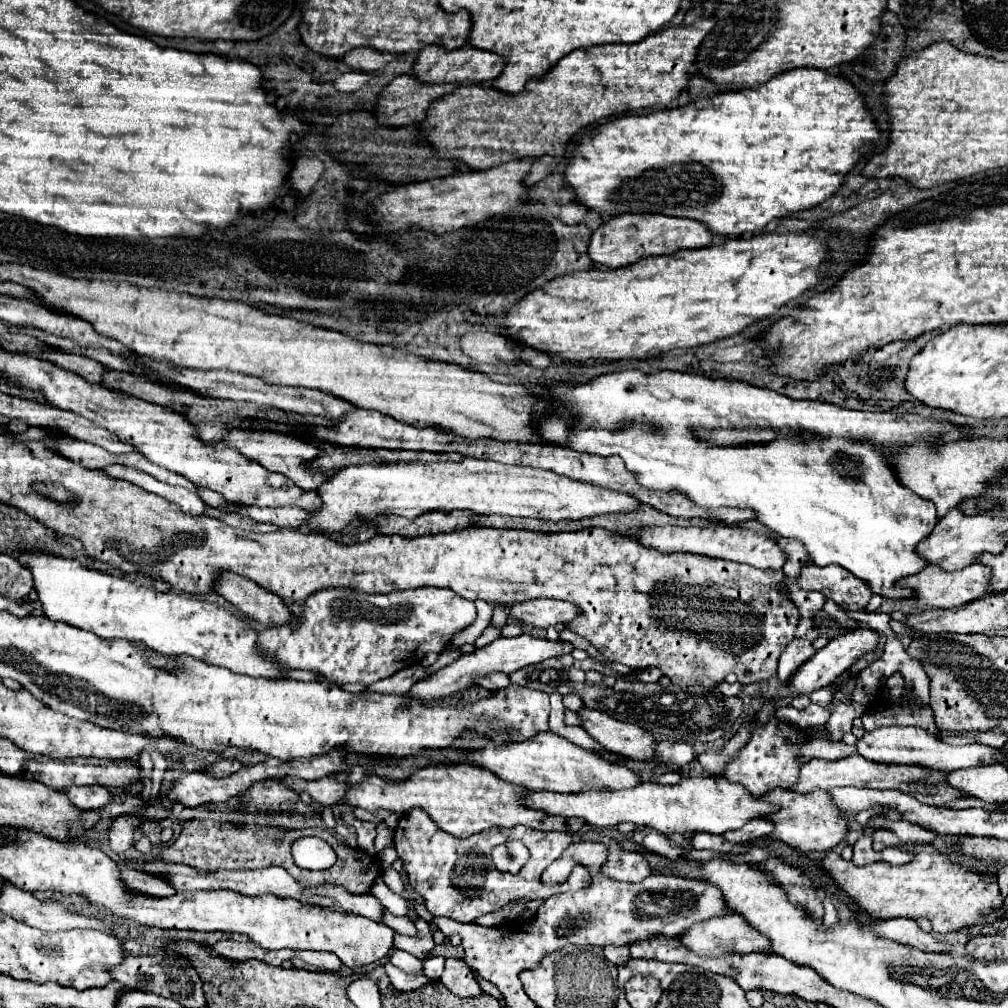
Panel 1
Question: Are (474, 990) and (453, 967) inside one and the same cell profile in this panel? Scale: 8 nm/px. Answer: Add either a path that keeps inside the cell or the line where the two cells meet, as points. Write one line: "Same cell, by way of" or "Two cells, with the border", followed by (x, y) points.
Same cell, by way of (465, 981)

